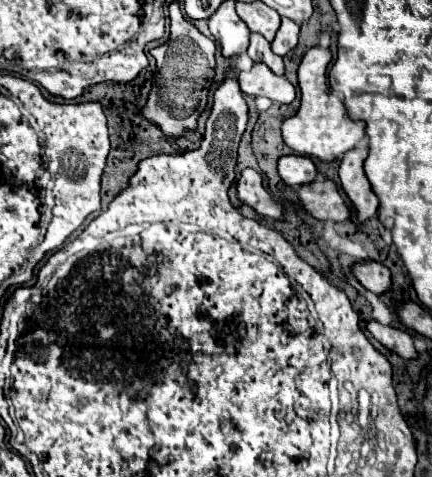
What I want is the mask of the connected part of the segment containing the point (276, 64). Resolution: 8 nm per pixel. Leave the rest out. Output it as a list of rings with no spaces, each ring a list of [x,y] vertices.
[[[251,32],[247,54],[249,54],[249,58],[255,60],[255,62],[265,62],[275,74],[283,74],[283,58],[277,56],[277,54],[271,50],[271,44],[265,40],[265,36],[261,36],[261,34],[257,34],[257,32]]]

